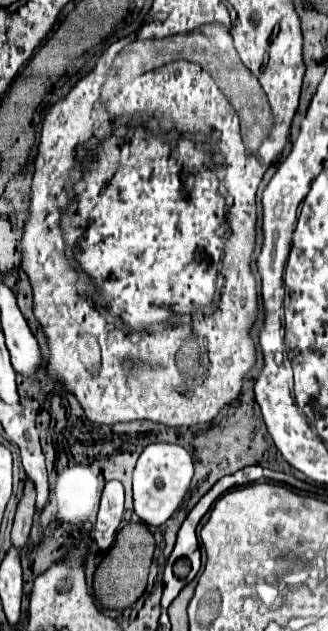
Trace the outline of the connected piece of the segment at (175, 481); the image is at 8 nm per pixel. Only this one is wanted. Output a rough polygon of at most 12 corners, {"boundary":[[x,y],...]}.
{"boundary":[[144,448],[134,468],[134,512],[162,526],[194,476],[186,448]]}

